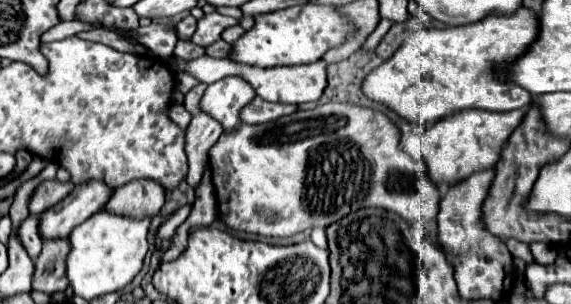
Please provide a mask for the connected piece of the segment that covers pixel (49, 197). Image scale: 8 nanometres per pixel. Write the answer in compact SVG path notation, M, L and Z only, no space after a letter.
M45 180L41 182L29 200L29 214L43 214L57 202L61 202L71 190L75 188L73 182L57 182L57 180Z

